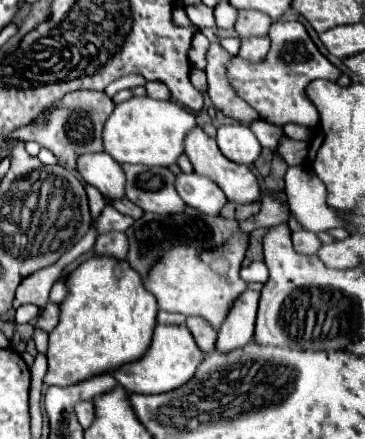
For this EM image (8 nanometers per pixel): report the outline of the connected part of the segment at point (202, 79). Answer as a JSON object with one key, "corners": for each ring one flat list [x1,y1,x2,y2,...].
{"corners":[[192,69,192,71,190,71,190,81,192,81,192,85,194,85,200,93,206,91,206,73,204,73,202,69]]}

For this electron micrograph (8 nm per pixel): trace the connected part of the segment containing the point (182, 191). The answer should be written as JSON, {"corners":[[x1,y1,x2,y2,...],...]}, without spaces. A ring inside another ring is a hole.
{"corners":[[194,171,176,175,176,191,186,205,206,215,218,215,226,203,226,195,222,193,222,189,208,177,202,177]]}

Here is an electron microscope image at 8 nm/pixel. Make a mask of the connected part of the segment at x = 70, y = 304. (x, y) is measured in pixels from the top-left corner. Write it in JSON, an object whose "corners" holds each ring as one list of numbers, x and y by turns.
{"corners":[[90,257,68,275,68,299,60,303,60,321,48,339,46,385,74,385,92,375,114,371,148,351,158,303,128,261]]}

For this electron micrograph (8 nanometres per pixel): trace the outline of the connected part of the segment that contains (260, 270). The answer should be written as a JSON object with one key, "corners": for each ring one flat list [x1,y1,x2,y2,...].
{"corners":[[254,261,248,269,242,269,242,271,240,271,240,277,242,277,246,283,250,283,250,281,260,281,260,283,264,283,264,281,266,281,266,265,264,265,264,261]]}

